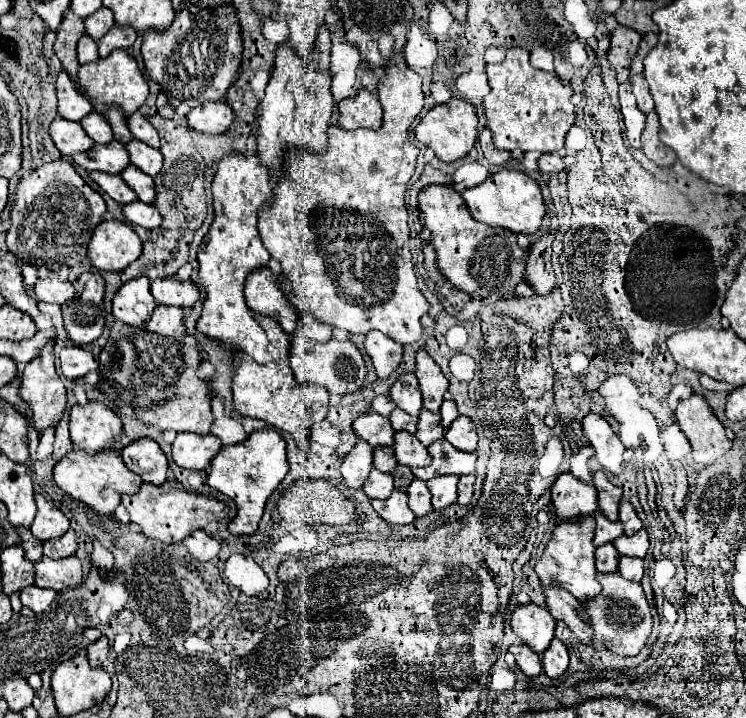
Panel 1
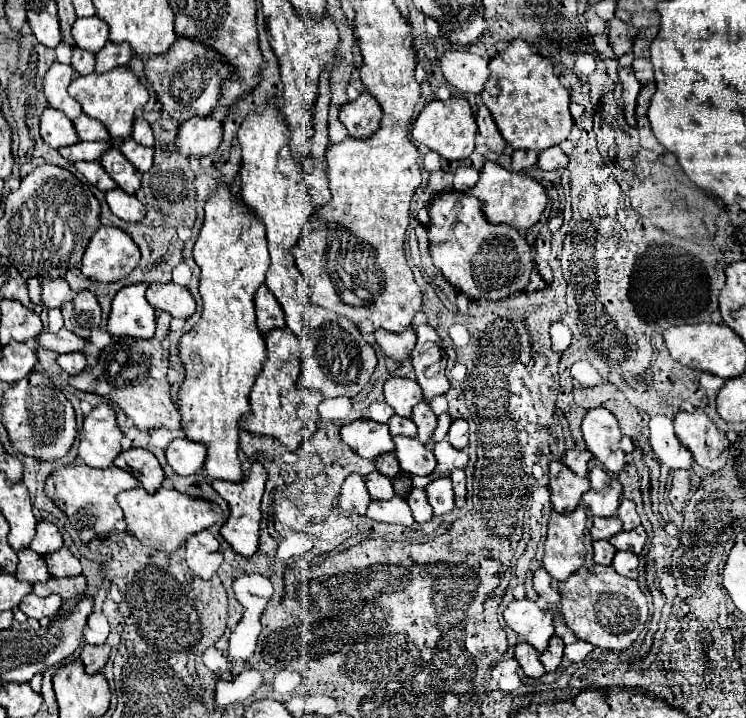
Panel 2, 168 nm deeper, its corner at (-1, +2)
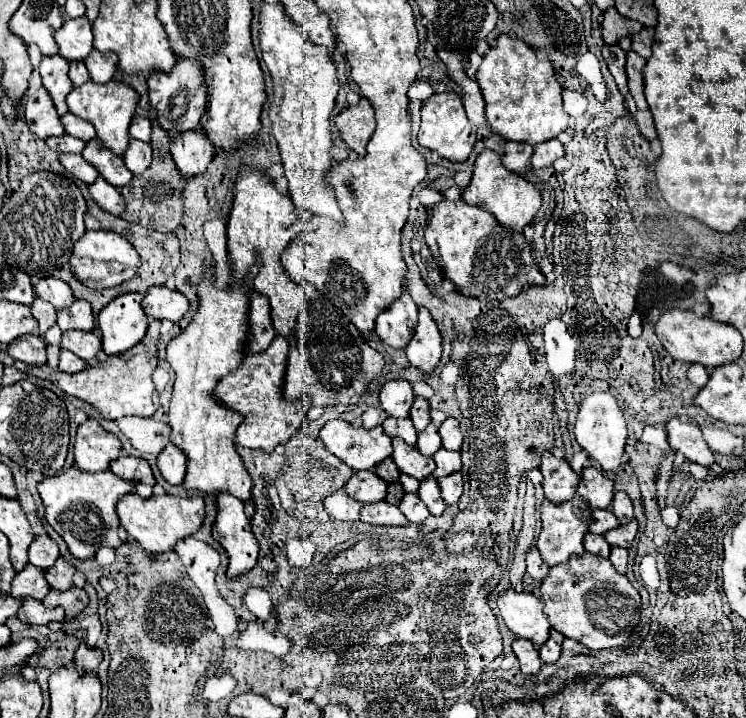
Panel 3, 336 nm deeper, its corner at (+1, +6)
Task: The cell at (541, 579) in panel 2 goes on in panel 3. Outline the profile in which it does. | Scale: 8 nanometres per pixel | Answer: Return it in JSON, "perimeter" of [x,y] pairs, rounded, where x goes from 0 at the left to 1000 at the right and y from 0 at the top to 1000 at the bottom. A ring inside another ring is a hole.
{"perimeter":[[[713,762],[708,767],[705,787],[708,787],[708,798],[713,801],[716,809],[727,809],[732,804],[732,798],[735,798],[735,787],[727,781],[727,776],[724,776],[724,770],[721,770],[718,762]]]}

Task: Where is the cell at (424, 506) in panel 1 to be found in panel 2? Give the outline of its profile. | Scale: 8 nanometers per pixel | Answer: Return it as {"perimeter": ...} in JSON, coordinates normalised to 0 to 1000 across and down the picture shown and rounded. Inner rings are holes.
{"perimeter":[[[552,681],[547,689],[547,703],[552,709],[552,720],[558,728],[571,728],[579,720],[579,706],[574,706],[571,684],[568,681]]]}

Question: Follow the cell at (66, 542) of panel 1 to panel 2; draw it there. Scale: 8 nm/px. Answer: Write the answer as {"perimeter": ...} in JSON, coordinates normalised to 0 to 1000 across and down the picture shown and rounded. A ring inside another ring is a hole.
{"perimeter":[[[83,762],[80,767],[64,773],[62,784],[64,784],[64,798],[75,806],[107,801],[107,781],[94,770],[91,762]]]}

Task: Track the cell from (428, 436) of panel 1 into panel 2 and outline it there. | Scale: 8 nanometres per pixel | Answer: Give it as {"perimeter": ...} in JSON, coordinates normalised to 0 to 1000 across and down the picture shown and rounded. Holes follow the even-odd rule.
{"perimeter":[[[568,558],[560,561],[555,567],[555,572],[552,572],[552,586],[560,595],[560,611],[566,617],[574,617],[576,609],[579,609],[579,603],[582,603],[582,597],[584,597],[584,578],[576,570],[576,564],[568,561]]]}

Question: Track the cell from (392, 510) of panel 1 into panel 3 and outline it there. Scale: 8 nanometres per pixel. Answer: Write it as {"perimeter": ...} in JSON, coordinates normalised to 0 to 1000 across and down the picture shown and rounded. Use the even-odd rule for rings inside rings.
{"perimeter":[[[520,698],[488,703],[483,723],[491,728],[499,728],[499,731],[544,731],[547,728],[547,723],[539,717],[539,712]]]}

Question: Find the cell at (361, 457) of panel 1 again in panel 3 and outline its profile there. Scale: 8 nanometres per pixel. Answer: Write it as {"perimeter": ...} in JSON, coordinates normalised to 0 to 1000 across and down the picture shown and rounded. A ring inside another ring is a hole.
{"perimeter":[[[461,681],[448,684],[434,695],[434,709],[445,723],[453,723],[453,726],[480,726],[485,706],[488,703],[480,701],[477,695],[469,695]]]}

